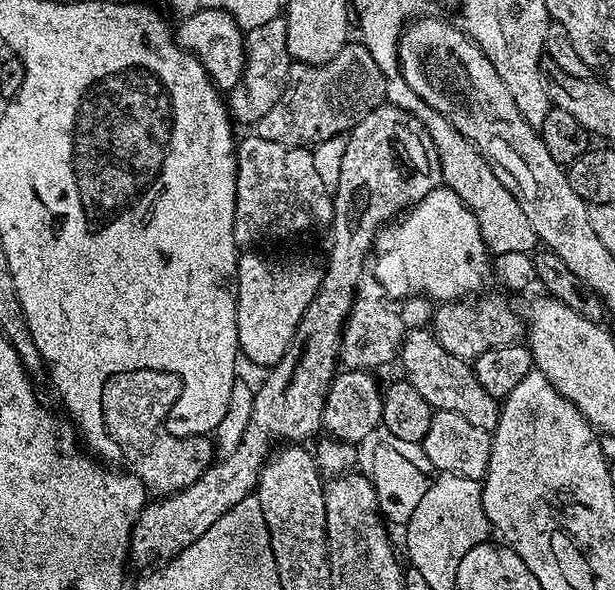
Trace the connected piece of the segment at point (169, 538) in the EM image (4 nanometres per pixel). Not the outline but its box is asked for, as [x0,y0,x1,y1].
[128,104,442,567]

